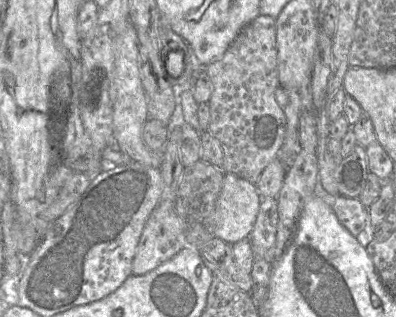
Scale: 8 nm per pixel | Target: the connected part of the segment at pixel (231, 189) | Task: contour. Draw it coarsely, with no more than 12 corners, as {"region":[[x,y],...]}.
{"region":[[225,173],[214,214],[216,238],[249,239],[262,196]]}

